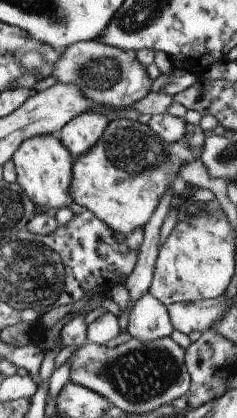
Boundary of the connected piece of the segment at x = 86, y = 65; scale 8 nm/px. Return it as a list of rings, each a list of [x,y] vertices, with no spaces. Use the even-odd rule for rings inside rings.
[[[99,40],[82,41],[65,48],[56,61],[52,76],[58,84],[76,86],[83,97],[112,108],[130,107],[152,91],[147,69],[139,63],[136,52],[122,50]]]

